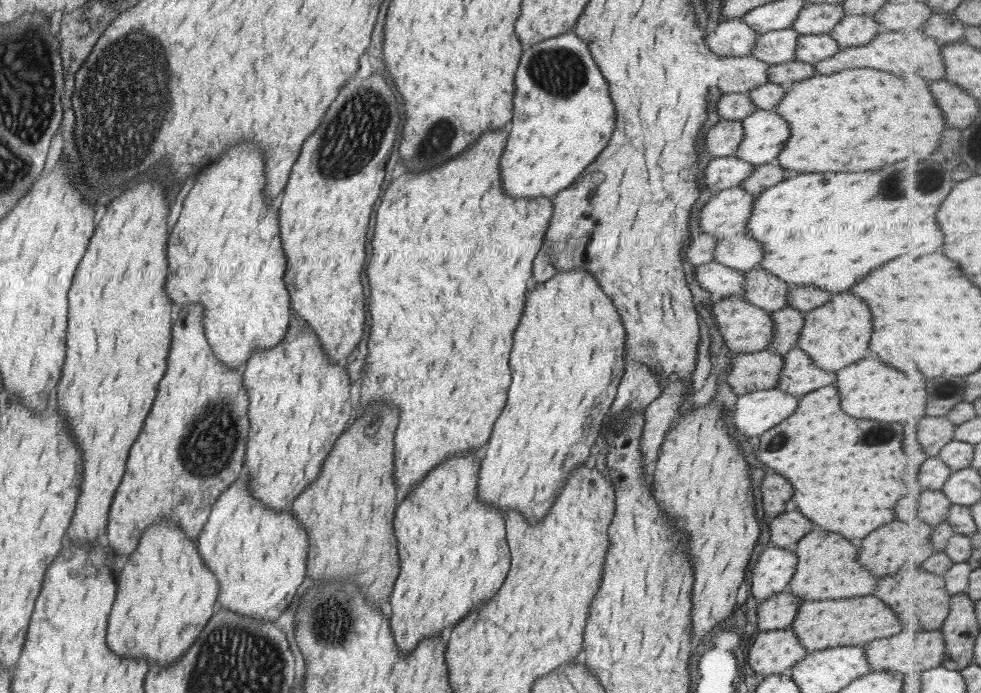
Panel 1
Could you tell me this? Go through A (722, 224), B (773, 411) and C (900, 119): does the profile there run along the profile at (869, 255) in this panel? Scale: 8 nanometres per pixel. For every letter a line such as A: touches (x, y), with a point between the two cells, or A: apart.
A: touches (749, 213)
B: apart
C: touches (847, 171)

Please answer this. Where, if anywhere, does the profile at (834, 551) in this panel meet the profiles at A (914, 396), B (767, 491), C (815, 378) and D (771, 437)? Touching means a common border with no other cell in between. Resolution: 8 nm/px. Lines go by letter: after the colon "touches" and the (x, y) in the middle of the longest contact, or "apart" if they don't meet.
A: apart
B: apart
C: apart
D: touches (834, 533)

